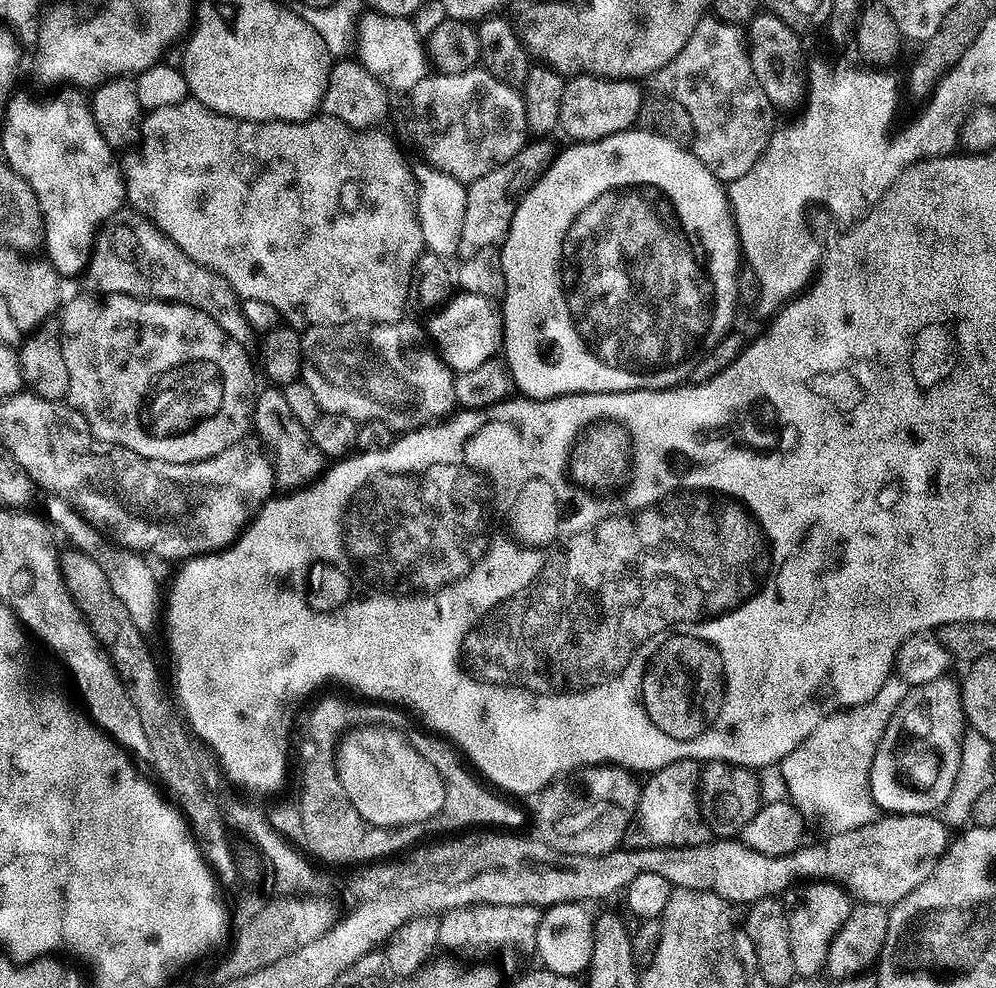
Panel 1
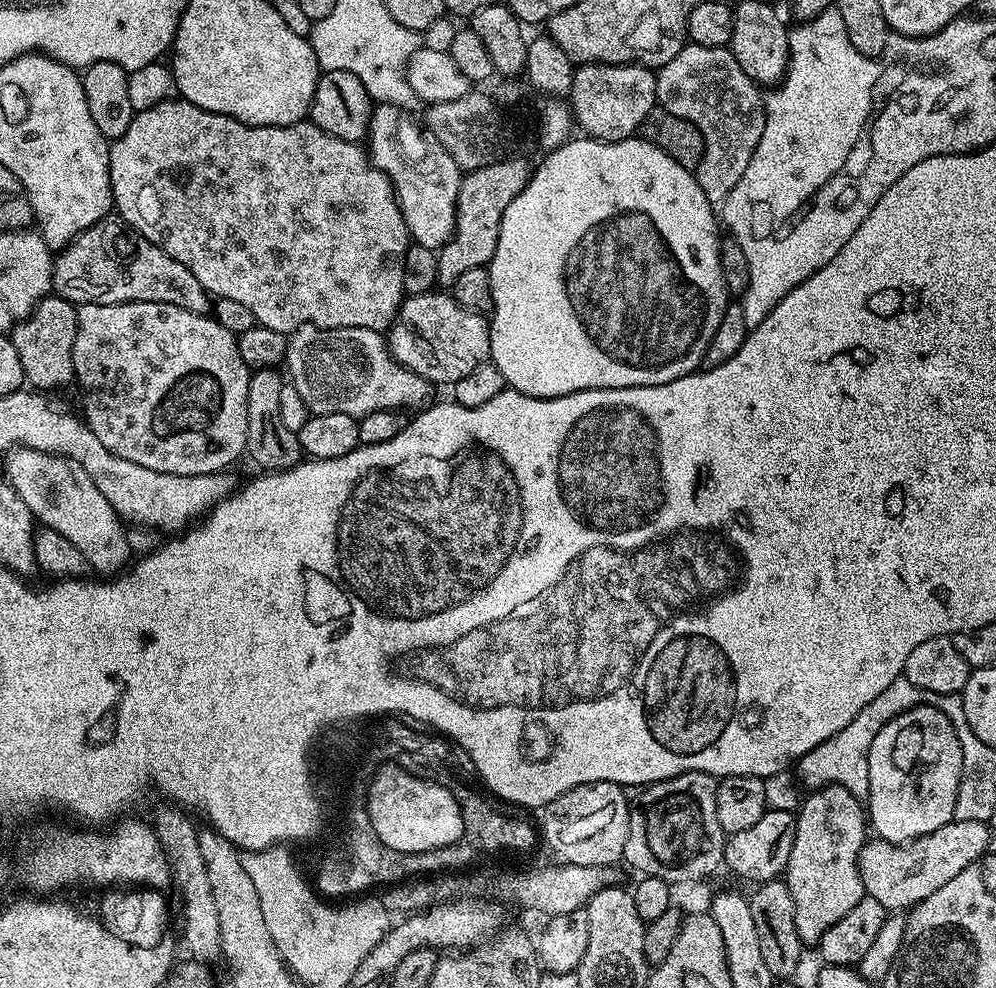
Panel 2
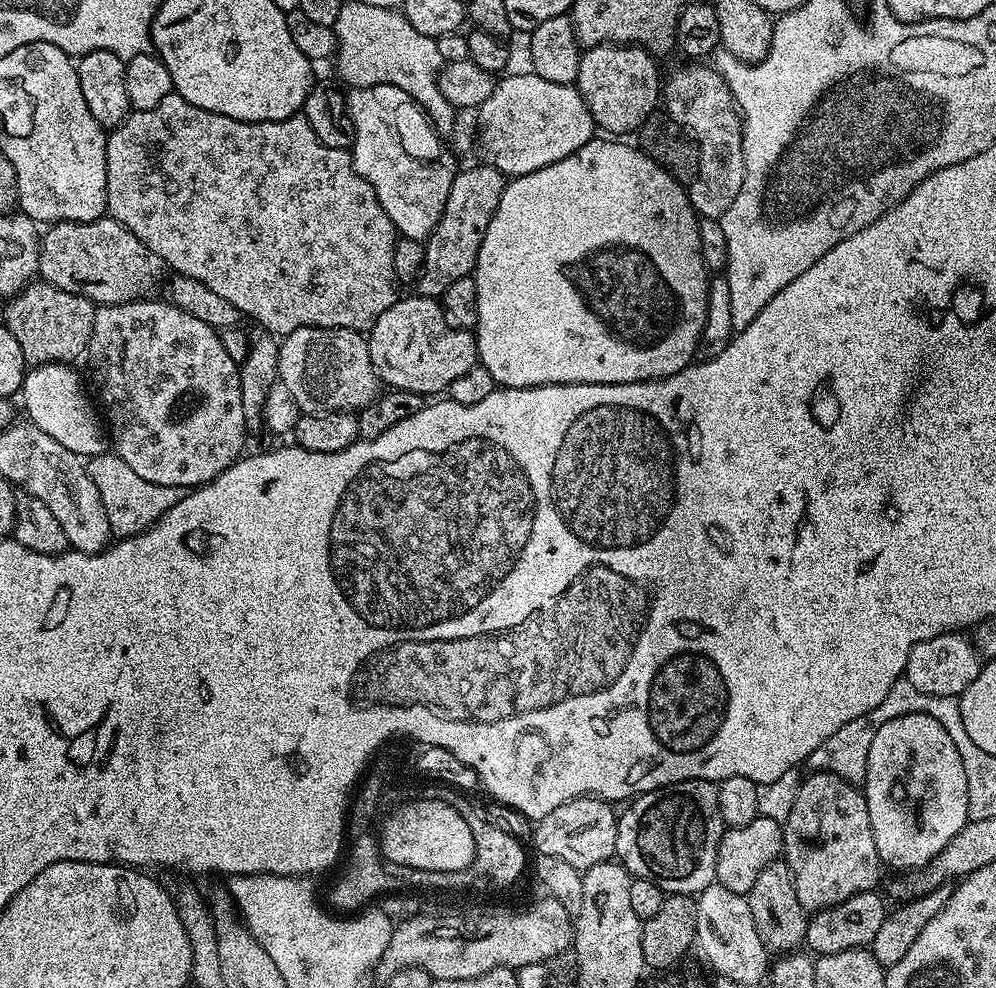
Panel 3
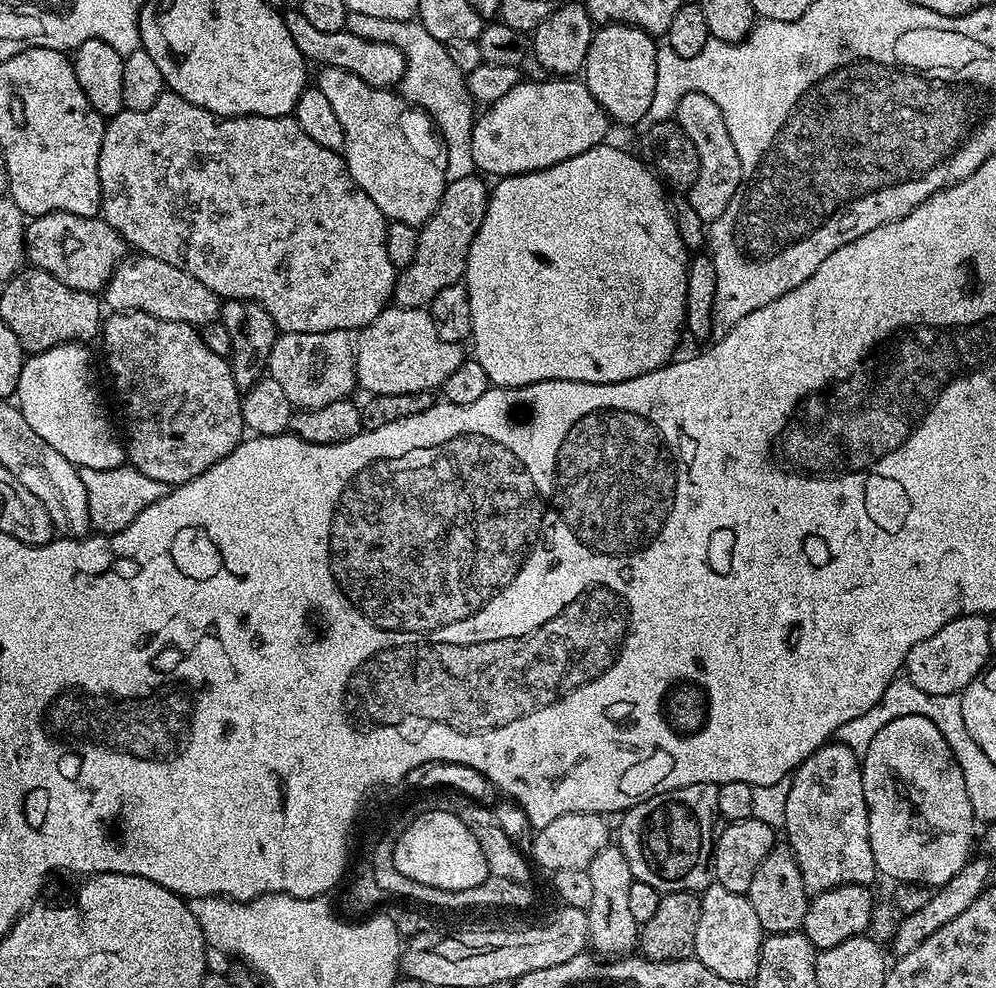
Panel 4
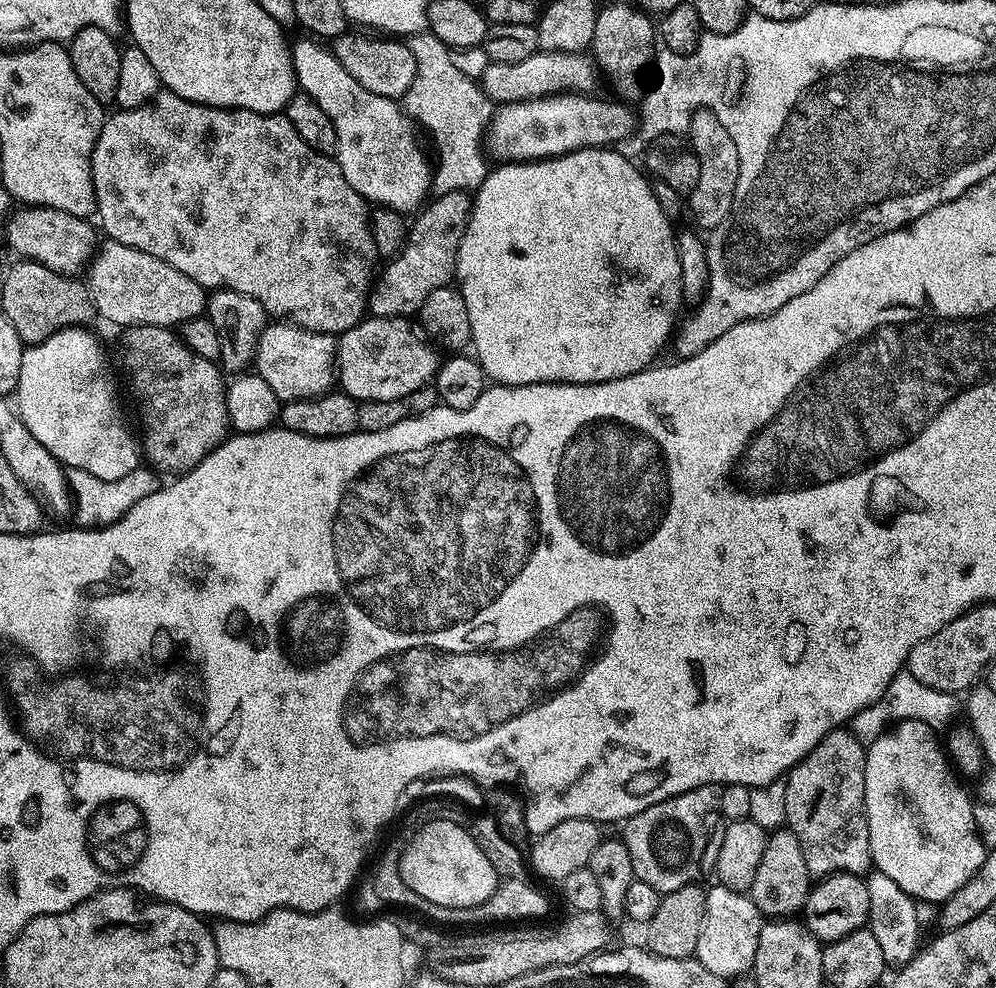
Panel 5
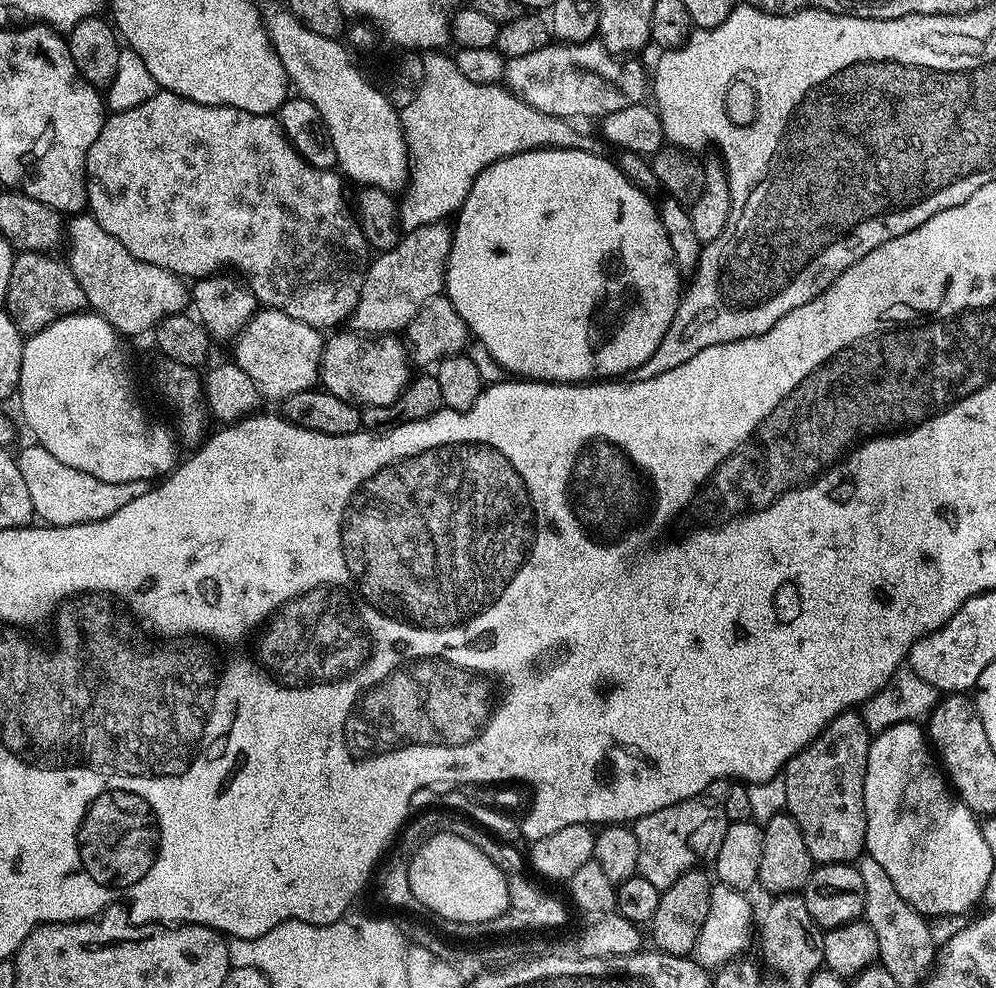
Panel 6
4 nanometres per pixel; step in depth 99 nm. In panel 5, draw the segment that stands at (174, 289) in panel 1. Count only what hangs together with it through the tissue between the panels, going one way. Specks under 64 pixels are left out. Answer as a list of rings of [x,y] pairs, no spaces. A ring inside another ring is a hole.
[[[20,206],[8,216],[3,227],[4,236],[17,257],[38,262],[63,276],[76,276],[85,271],[98,246],[97,229],[92,229],[88,223],[85,217],[66,214],[62,210]]]

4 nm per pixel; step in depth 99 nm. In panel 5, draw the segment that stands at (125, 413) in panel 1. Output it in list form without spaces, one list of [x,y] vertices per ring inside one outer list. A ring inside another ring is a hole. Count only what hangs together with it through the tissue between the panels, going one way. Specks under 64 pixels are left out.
[[[136,326],[127,329],[123,335],[124,344],[128,347],[128,372],[132,375],[132,392],[140,403],[140,416],[144,419],[142,446],[147,459],[149,456],[153,460],[151,463],[164,472],[188,472],[198,466],[198,462],[202,462],[202,458],[206,458],[218,445],[223,444],[230,435],[224,394],[225,373],[218,367],[217,361],[202,358],[185,347],[173,329]]]

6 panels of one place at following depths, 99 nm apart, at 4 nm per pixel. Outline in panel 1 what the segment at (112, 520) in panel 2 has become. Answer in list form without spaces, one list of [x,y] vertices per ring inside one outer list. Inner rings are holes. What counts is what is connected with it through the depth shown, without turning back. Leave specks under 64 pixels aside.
[[[49,495],[46,500],[43,515],[46,517],[47,523],[59,535],[61,532],[68,539],[67,543],[71,547],[82,550],[82,554],[90,554],[90,558],[94,558],[94,562],[98,562],[98,566],[102,566],[102,571],[106,573],[114,595],[122,601],[122,606],[126,606],[126,614],[130,614],[130,622],[134,622],[134,626],[138,626],[140,632],[151,633],[151,628],[158,624],[158,619],[162,614],[162,584],[146,567],[143,555],[133,552],[131,548],[125,548],[123,544],[109,538],[97,525],[62,497]]]

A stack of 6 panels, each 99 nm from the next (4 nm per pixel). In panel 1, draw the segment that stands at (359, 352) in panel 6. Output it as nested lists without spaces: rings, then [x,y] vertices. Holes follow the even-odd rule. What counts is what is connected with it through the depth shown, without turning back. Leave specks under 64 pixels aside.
[[[457,291],[431,313],[428,332],[432,335],[435,351],[445,367],[459,374],[475,370],[482,362],[493,359],[504,343],[504,317],[497,301],[482,298],[482,294]]]

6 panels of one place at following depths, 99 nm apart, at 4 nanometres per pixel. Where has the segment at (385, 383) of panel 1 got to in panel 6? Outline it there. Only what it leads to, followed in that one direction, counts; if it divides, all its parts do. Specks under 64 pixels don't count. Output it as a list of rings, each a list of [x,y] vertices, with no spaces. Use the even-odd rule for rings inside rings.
[[[261,307],[240,331],[240,335],[235,337],[234,362],[246,370],[246,374],[250,374],[265,401],[283,402],[290,398],[290,394],[317,387],[324,341],[321,329],[306,326],[306,322],[290,318],[290,314],[282,314],[282,310]]]

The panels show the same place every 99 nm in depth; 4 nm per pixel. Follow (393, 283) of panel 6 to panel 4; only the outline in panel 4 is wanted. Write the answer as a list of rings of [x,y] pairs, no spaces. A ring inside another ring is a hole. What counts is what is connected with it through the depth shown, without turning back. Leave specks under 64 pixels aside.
[[[473,174],[466,178],[449,180],[445,184],[438,210],[434,210],[434,214],[425,224],[419,225],[418,250],[414,250],[414,262],[399,269],[392,291],[395,307],[424,308],[431,305],[438,290],[446,290],[446,286],[454,286],[463,281],[470,246],[482,226],[482,218],[486,218],[488,209],[490,188],[479,178],[481,179],[479,175]]]

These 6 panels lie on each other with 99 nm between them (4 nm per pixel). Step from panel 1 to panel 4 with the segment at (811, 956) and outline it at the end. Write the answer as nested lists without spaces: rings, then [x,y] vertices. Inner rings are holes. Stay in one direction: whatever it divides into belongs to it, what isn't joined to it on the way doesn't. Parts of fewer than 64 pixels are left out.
[[[829,742],[823,744],[818,750],[814,750],[814,754],[810,754],[810,758],[806,758],[802,763],[796,767],[795,772],[791,775],[792,786],[790,794],[787,795],[786,803],[786,820],[782,827],[786,837],[786,843],[792,849],[794,858],[798,862],[798,870],[802,870],[802,882],[804,889],[809,894],[819,894],[822,892],[829,892],[831,888],[838,886],[846,886],[847,884],[863,884],[865,886],[871,885],[872,879],[877,879],[878,873],[876,871],[876,863],[874,862],[874,850],[870,850],[870,818],[868,817],[868,807],[866,806],[866,794],[862,786],[862,760],[861,757],[856,756],[849,750],[849,748],[839,742]]]

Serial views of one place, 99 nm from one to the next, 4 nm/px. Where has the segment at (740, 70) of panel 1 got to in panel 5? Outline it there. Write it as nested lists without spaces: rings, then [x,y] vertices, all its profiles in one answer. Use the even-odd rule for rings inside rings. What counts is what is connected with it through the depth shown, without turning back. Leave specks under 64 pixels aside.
[[[707,110],[698,112],[692,118],[691,136],[690,147],[698,158],[700,173],[698,174],[698,186],[694,186],[694,190],[687,193],[688,208],[692,211],[693,218],[701,224],[699,225],[701,229],[716,230],[732,215],[738,186],[738,150],[734,142],[730,142],[730,134],[726,134],[722,122],[718,122],[718,118]]]

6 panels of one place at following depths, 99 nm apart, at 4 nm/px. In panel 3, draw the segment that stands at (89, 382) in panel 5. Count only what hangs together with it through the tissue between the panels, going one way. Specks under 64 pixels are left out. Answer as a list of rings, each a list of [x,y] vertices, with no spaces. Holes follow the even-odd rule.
[[[38,364],[25,375],[22,397],[24,408],[28,411],[27,419],[38,430],[50,434],[54,442],[62,442],[62,446],[76,456],[100,456],[104,452],[104,444],[106,448],[106,428],[93,397],[92,400],[88,397],[74,369],[66,364]]]

